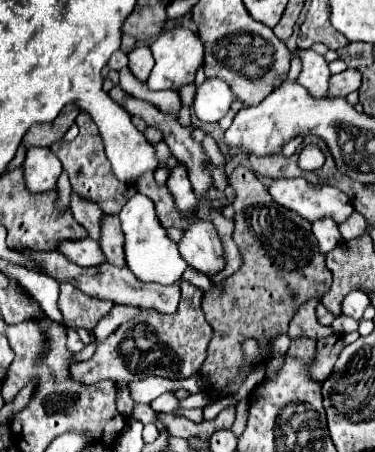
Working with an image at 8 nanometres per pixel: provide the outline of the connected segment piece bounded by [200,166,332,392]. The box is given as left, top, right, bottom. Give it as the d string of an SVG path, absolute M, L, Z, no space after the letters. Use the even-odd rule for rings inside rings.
M238 166L230 176L228 182L234 190L234 242L242 256L242 266L224 282L222 288L214 288L214 292L206 294L202 300L202 310L210 326L214 328L212 342L208 346L208 356L200 368L208 376L208 388L224 388L226 384L232 384L230 392L236 392L238 384L246 378L250 368L244 370L244 374L238 374L238 370L244 366L240 342L244 338L258 338L260 342L270 340L272 336L286 332L288 322L294 318L296 310L308 302L308 300L320 300L332 286L332 272L326 268L326 256L320 254L316 246L316 238L312 234L310 222L296 212L280 206L274 202L274 198L268 194L264 182L248 168Z

